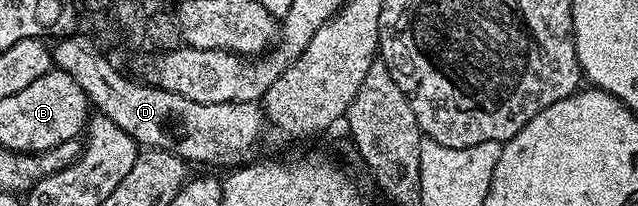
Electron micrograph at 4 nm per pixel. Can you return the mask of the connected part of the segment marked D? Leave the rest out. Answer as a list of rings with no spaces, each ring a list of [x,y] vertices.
[[[132,77],[130,85],[124,85],[124,91],[108,91],[107,116],[141,148],[169,151],[189,164],[233,162],[236,165],[243,162],[244,152],[251,149],[260,135],[260,126],[263,128],[266,123],[265,116],[256,103],[199,103],[161,87],[145,85]]]

